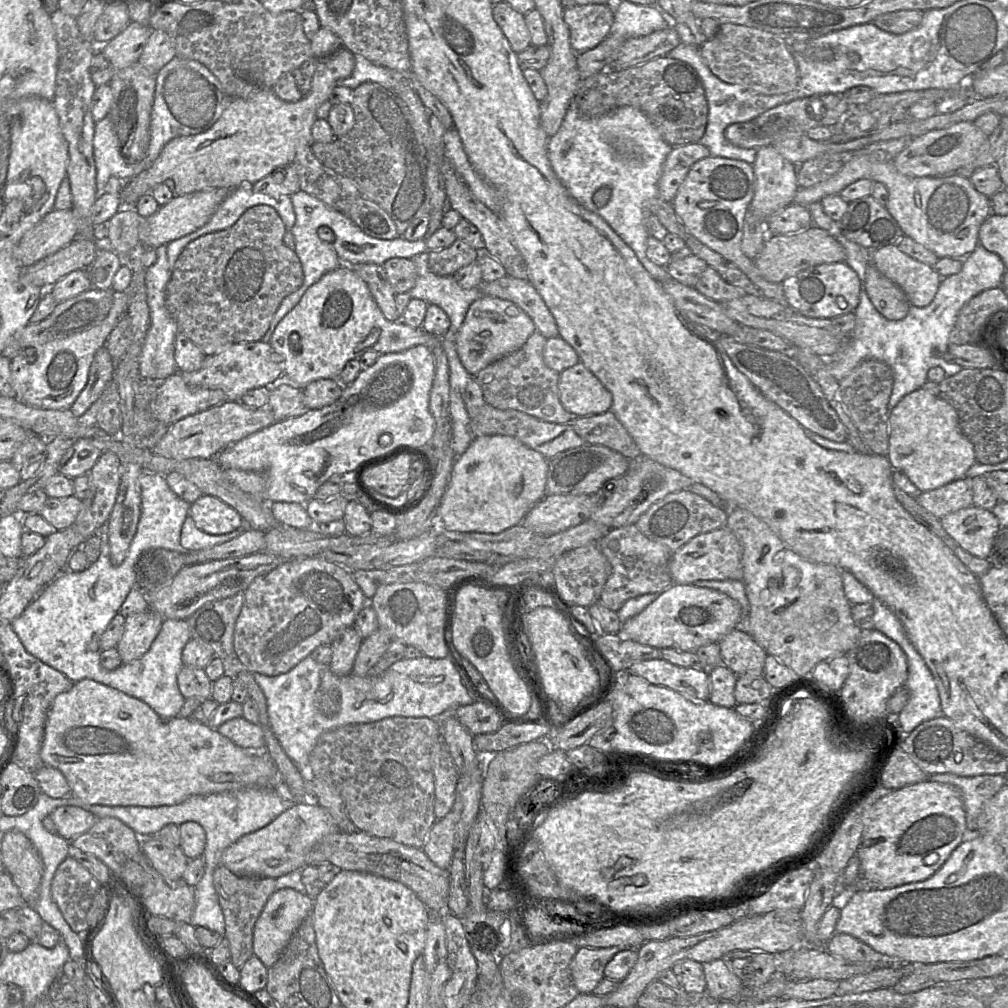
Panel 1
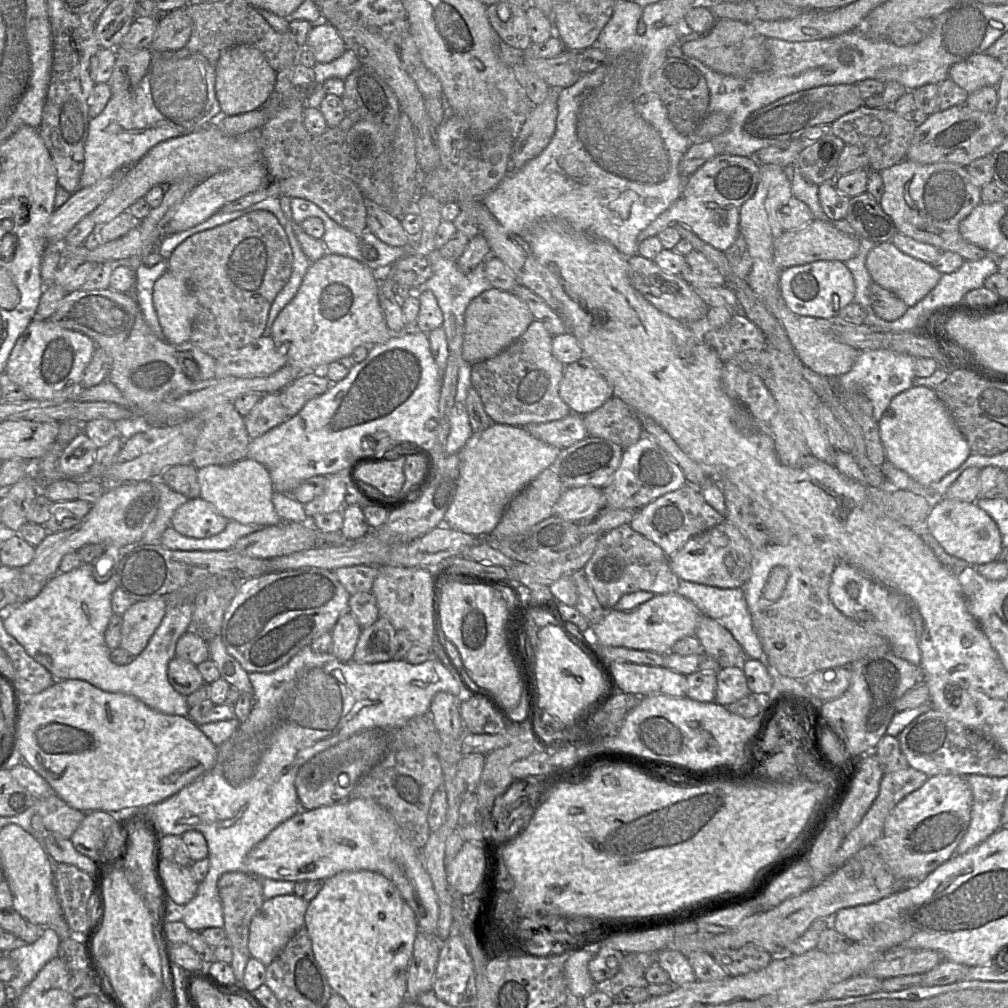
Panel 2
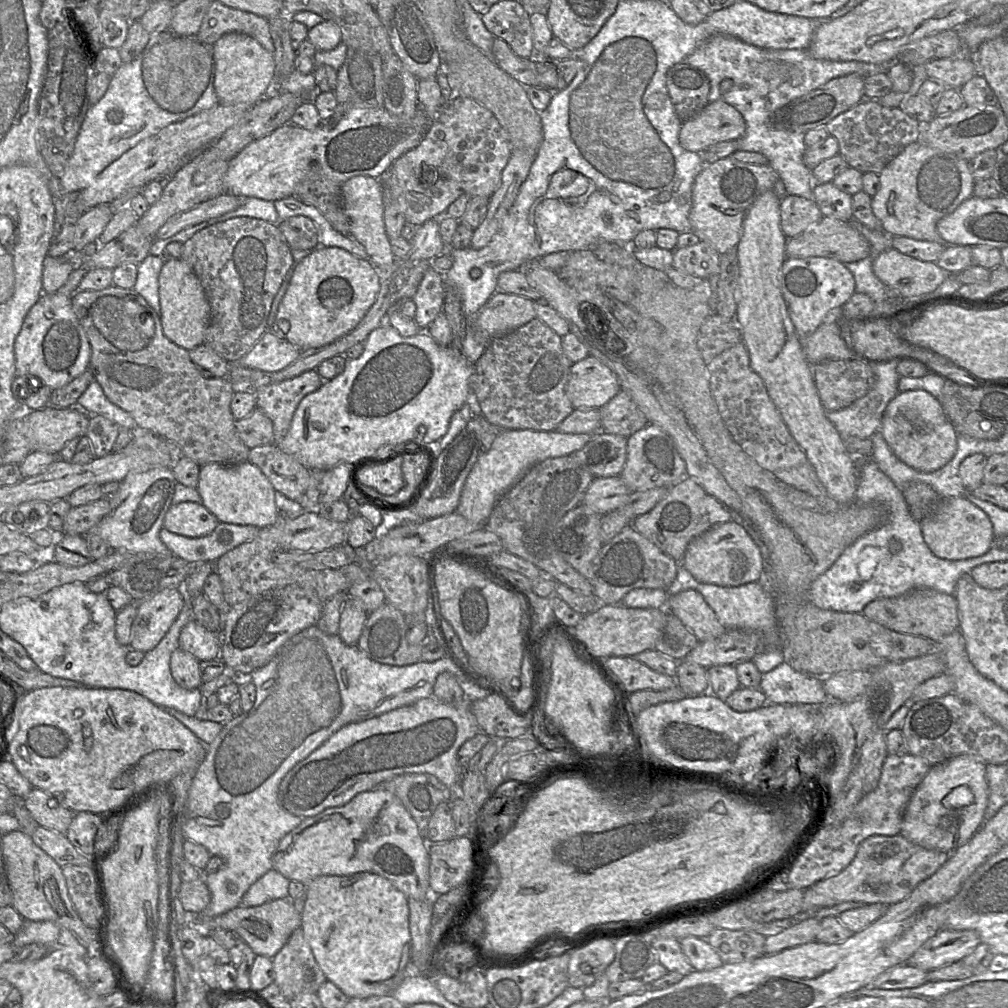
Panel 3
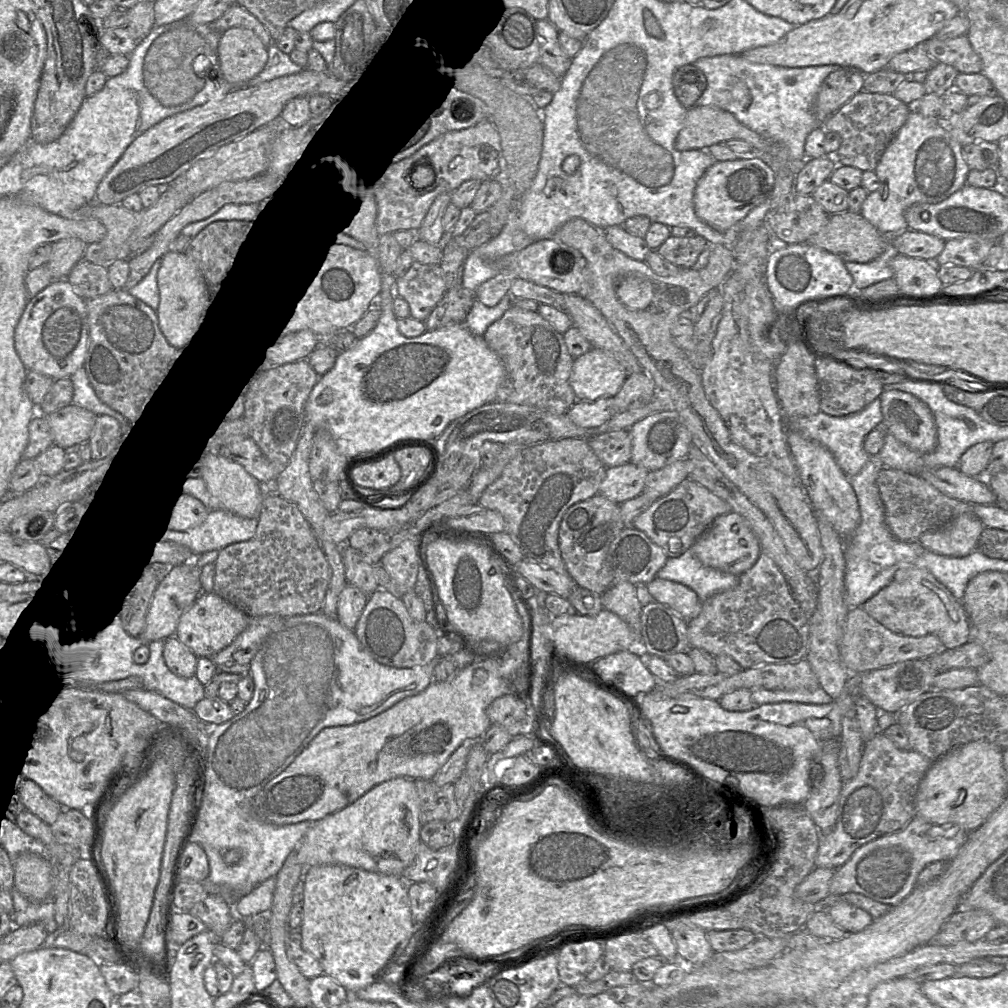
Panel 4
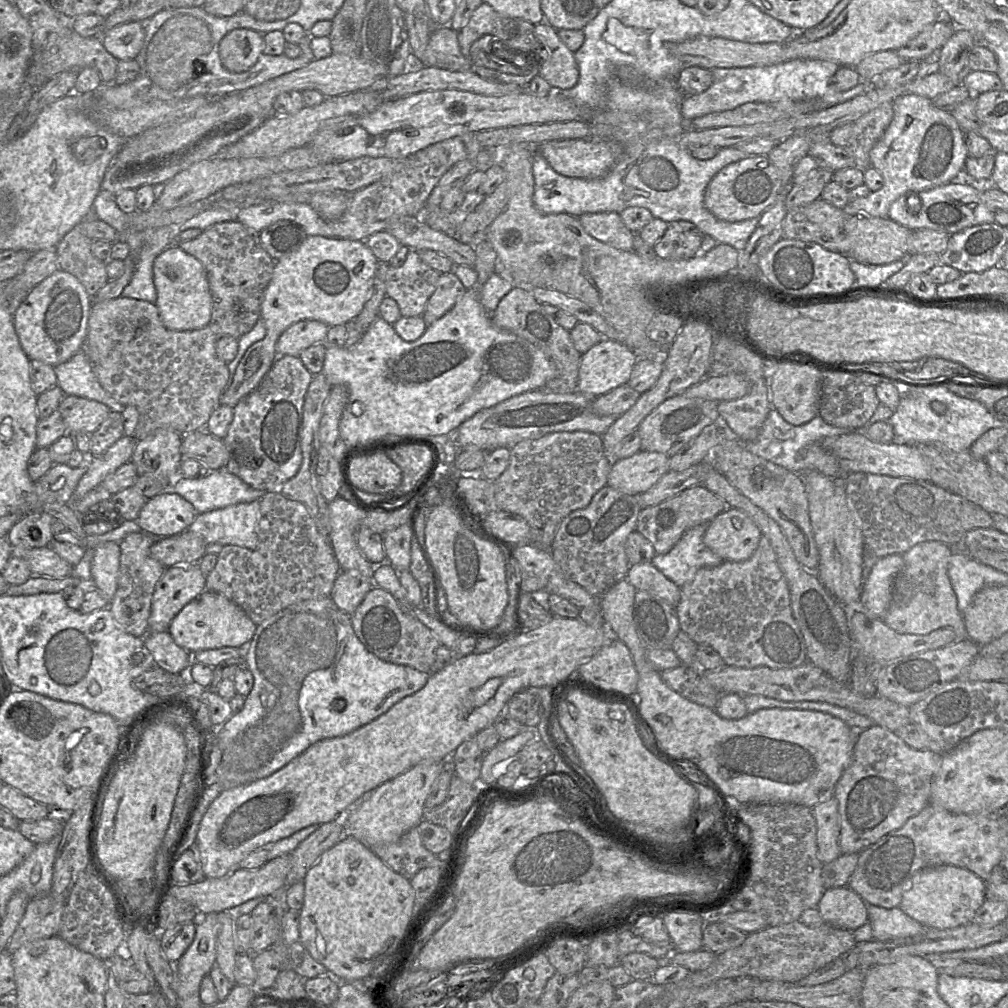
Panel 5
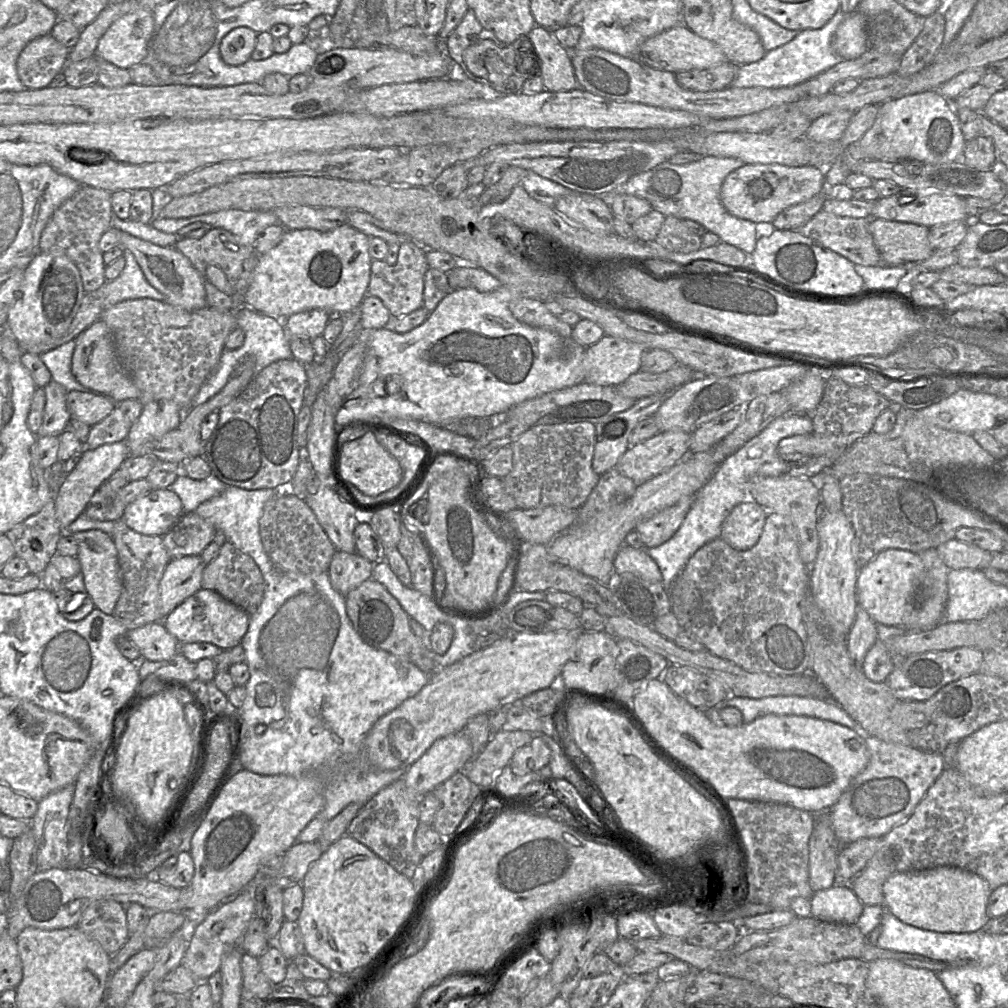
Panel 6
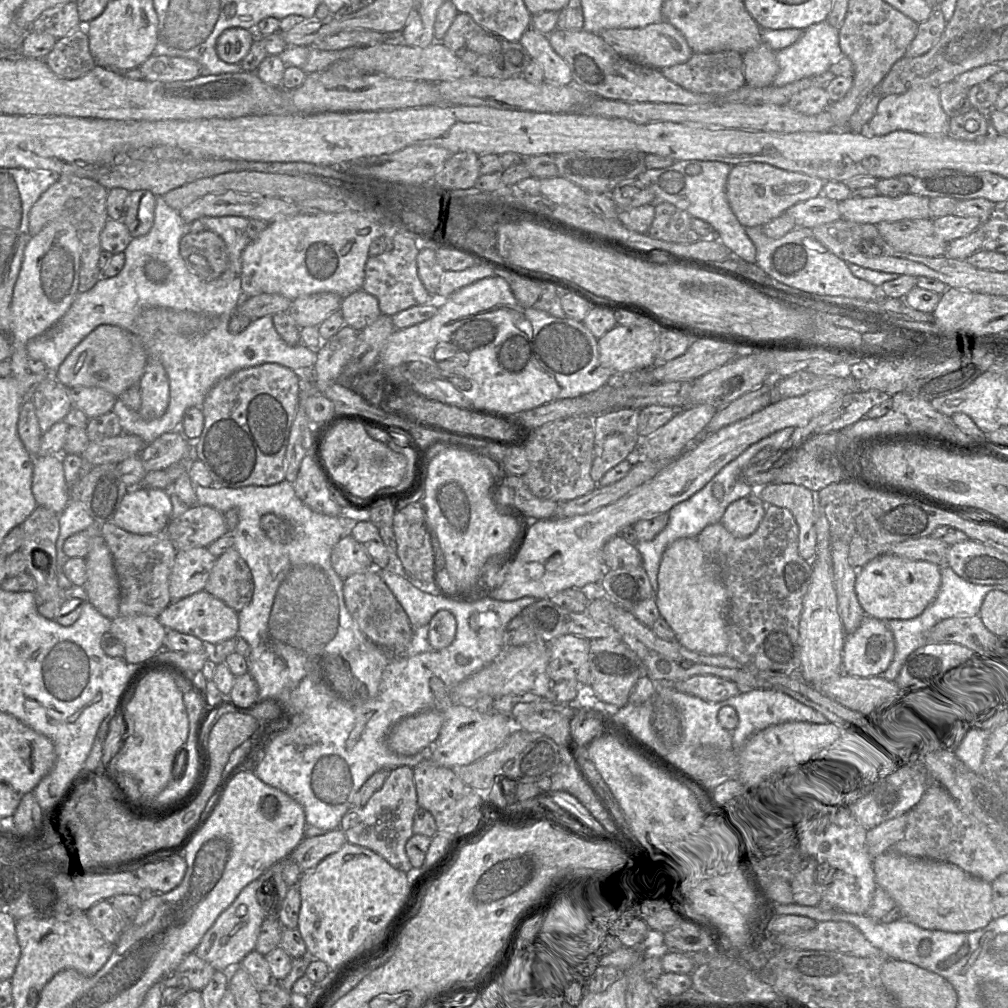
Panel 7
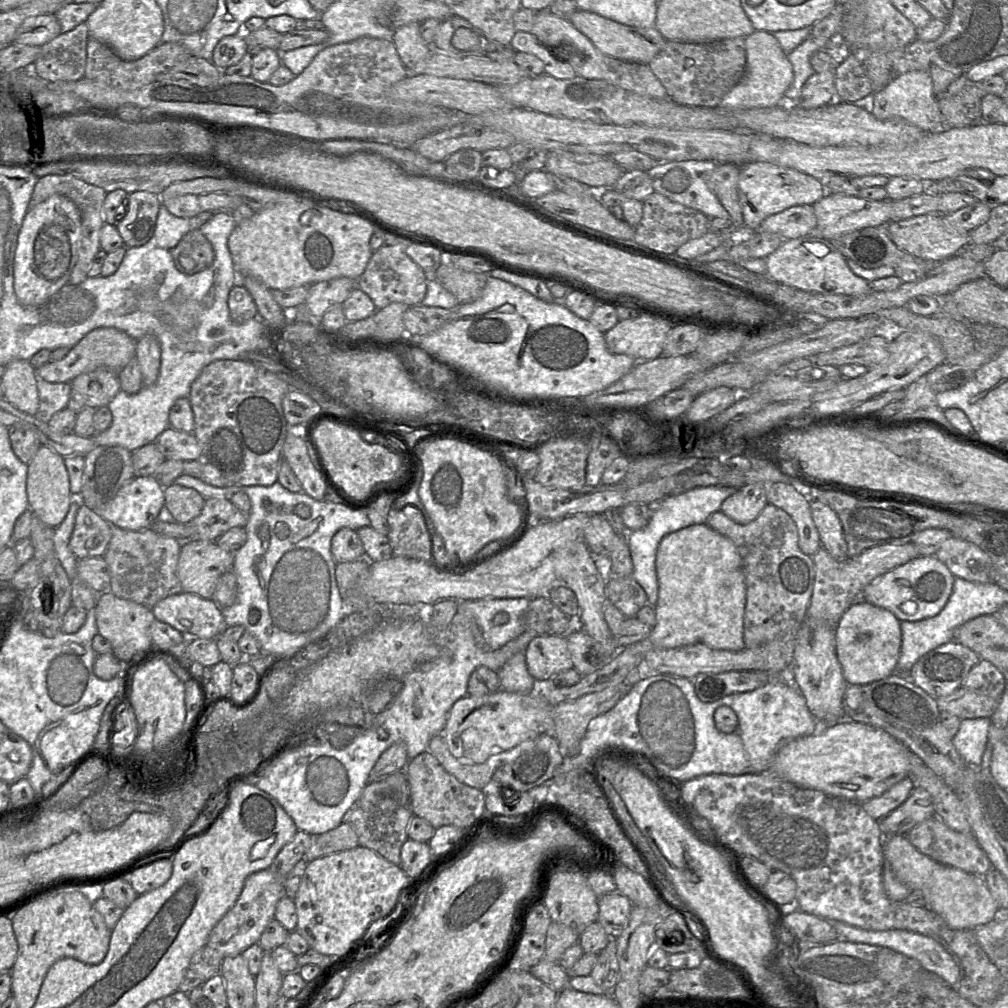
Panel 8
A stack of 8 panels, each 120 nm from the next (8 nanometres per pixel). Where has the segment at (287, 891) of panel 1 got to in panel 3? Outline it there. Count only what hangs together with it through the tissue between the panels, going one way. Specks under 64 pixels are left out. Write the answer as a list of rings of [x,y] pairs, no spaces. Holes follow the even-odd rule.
[[[283,898],[259,906],[238,906],[211,918],[202,918],[199,914],[191,917],[185,926],[191,926],[201,932],[203,936],[209,936],[211,932],[220,929],[230,930],[243,940],[255,955],[273,958],[300,925],[301,914],[295,910],[290,899]]]

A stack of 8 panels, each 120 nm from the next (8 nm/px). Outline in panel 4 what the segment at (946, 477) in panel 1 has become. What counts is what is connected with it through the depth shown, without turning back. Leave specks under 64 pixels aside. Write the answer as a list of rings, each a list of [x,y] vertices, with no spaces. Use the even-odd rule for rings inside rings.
[[[883,390],[880,395],[886,433],[910,449],[925,454],[937,444],[937,428],[929,407],[912,394]]]

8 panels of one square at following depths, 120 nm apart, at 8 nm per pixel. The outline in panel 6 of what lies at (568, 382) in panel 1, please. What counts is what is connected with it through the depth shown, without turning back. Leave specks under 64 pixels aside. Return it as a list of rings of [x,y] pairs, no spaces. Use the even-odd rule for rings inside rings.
[[[604,335],[595,344],[586,347],[584,366],[584,382],[599,386],[618,386],[632,374],[640,371],[643,346],[613,336]]]

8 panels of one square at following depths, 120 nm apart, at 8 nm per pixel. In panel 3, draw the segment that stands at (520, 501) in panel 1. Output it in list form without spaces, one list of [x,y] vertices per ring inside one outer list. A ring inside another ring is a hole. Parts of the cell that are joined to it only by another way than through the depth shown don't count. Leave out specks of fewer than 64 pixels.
[[[601,427],[590,433],[567,434],[558,431],[501,430],[490,449],[480,453],[462,489],[456,512],[474,524],[485,524],[496,501],[516,484],[534,465],[548,459],[568,456],[589,440],[604,434]]]

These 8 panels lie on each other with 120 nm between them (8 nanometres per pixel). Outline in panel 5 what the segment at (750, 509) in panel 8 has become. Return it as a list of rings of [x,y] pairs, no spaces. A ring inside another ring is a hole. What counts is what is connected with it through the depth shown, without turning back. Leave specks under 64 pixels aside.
[[[728,507],[709,522],[703,542],[723,561],[743,562],[756,551],[761,536],[746,512]]]

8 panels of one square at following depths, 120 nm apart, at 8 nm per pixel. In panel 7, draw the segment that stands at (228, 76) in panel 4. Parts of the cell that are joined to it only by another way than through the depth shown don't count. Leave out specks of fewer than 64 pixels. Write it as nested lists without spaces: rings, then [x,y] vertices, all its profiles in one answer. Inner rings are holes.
[[[226,29],[217,39],[217,55],[226,63],[239,64],[239,62],[248,54],[254,40],[254,33],[248,29]]]

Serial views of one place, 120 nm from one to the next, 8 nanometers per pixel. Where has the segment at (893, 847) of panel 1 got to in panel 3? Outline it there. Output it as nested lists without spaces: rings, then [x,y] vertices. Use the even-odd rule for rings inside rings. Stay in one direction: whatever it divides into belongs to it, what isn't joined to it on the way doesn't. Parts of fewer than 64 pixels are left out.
[[[969,755],[931,766],[905,809],[900,834],[923,848],[948,853],[966,844],[985,822],[989,796],[986,769],[985,763]]]

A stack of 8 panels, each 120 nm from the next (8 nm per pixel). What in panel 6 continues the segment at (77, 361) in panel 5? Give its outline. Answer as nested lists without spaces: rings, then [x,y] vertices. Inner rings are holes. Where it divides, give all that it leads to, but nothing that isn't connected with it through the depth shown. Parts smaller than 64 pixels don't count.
[[[72,339],[52,350],[42,353],[39,356],[50,371],[52,380],[62,385],[67,392],[91,392],[77,381],[71,371],[75,344],[75,339]]]

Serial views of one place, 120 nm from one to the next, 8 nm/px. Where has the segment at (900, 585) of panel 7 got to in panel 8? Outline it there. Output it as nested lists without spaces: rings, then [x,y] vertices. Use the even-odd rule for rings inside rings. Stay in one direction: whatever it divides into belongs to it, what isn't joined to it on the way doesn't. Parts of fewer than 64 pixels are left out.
[[[921,555],[874,579],[864,588],[860,599],[889,610],[899,621],[918,621],[941,612],[951,595],[954,579],[938,558]]]

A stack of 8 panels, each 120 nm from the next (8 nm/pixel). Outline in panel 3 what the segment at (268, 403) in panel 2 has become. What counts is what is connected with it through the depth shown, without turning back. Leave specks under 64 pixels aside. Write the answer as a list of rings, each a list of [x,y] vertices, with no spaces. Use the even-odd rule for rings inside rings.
[[[258,408],[247,417],[236,420],[235,429],[249,449],[273,443],[272,421]]]

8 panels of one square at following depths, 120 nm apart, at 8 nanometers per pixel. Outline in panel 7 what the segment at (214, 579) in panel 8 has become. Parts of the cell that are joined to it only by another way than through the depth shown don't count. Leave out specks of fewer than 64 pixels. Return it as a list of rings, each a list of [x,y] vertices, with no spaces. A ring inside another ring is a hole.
[[[206,547],[177,551],[169,576],[171,602],[203,591],[216,559]]]

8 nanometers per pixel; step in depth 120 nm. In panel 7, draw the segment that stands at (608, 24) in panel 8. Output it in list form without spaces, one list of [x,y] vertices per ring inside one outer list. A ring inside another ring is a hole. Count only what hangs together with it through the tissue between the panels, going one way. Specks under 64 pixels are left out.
[[[668,21],[650,24],[643,28],[611,28],[598,34],[615,52],[637,64],[663,69],[687,62],[694,52],[683,34]]]

